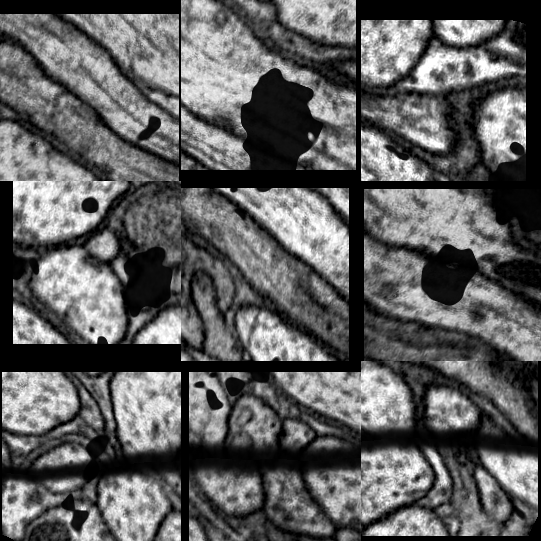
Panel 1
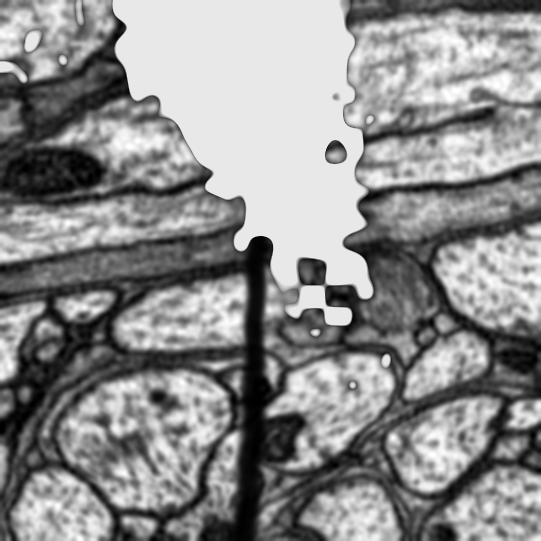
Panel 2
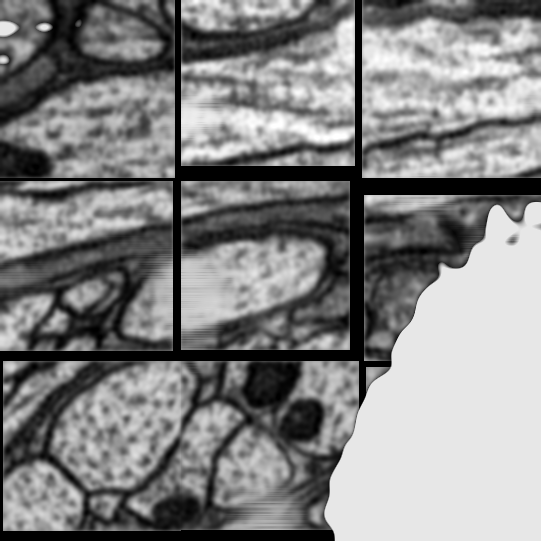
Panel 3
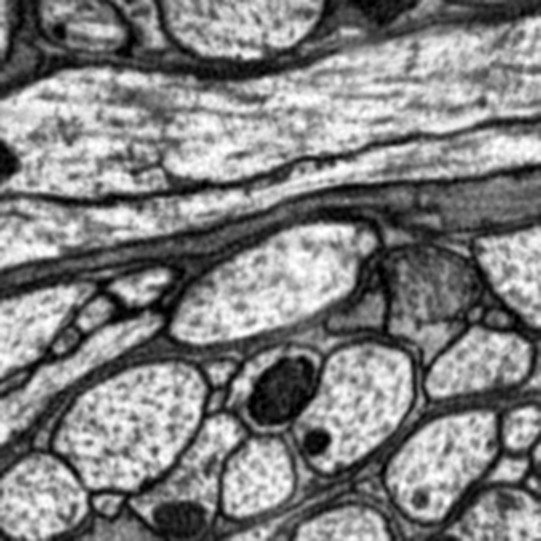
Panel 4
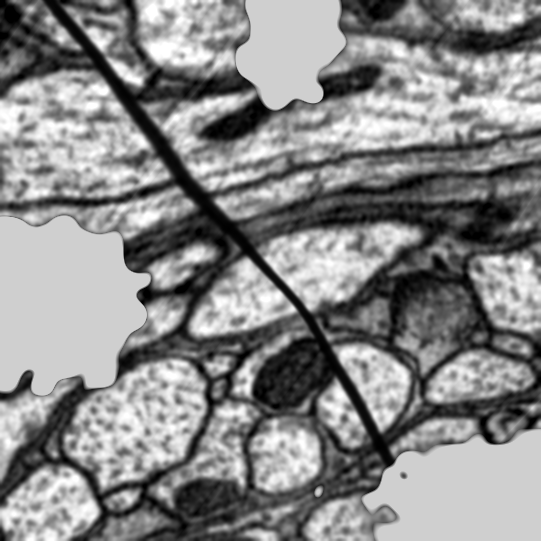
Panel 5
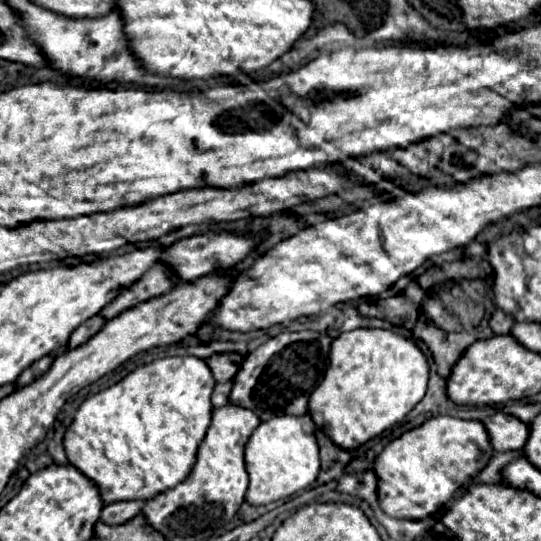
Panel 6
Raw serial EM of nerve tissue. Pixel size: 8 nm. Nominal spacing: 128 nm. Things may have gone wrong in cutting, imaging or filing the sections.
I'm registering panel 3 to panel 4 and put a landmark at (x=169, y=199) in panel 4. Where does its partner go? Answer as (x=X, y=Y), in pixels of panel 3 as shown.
(x=151, y=188)

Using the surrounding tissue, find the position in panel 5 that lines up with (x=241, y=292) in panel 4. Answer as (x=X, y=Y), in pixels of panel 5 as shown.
(x=235, y=288)

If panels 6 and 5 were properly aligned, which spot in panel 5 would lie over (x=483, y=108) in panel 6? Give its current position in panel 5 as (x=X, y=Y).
(x=477, y=122)

